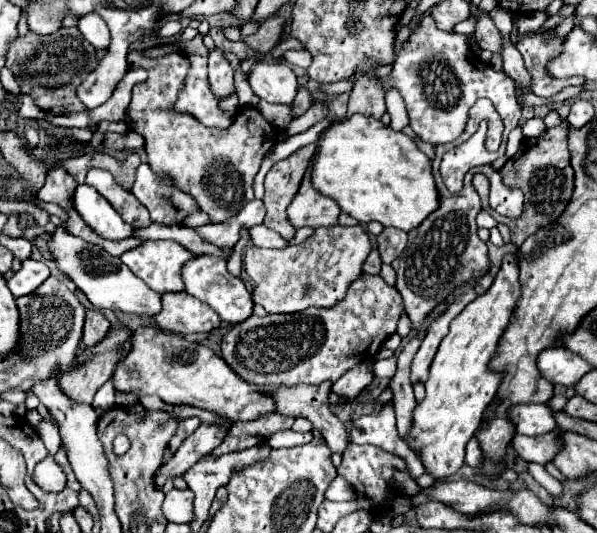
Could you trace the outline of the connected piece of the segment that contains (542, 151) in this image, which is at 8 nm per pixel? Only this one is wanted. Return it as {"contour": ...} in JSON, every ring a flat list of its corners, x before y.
{"contour":[[557,126,557,128,549,128,545,130,541,136,537,138,525,138,519,152,509,158,505,162,505,166,499,170,503,184,509,188,519,188,525,194,525,208,523,214,519,218,507,218,497,214,491,206,489,206,489,180,483,174,475,174,473,178,473,186,481,196,483,202,483,210,487,210,497,222,503,222,509,226,511,230,511,244,515,244,517,248,525,242,527,236,535,234,539,228,555,222,563,210,567,208,567,202,571,200,573,194,573,180,575,180,575,172,569,164,569,150,567,150,567,128,565,126]]}

